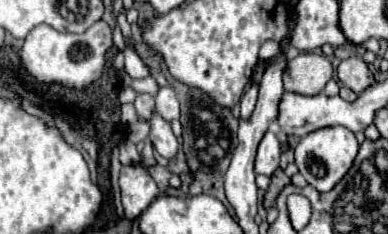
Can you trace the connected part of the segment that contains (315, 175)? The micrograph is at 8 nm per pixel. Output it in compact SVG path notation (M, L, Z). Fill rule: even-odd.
M340 125L338 127L318 129L318 131L312 131L310 135L304 135L300 139L300 143L296 145L296 149L294 149L296 165L298 165L300 173L320 193L334 189L334 185L352 167L352 163L356 159L356 153L358 153L358 141L356 141L354 133L350 129L346 129L346 127L340 127Z

